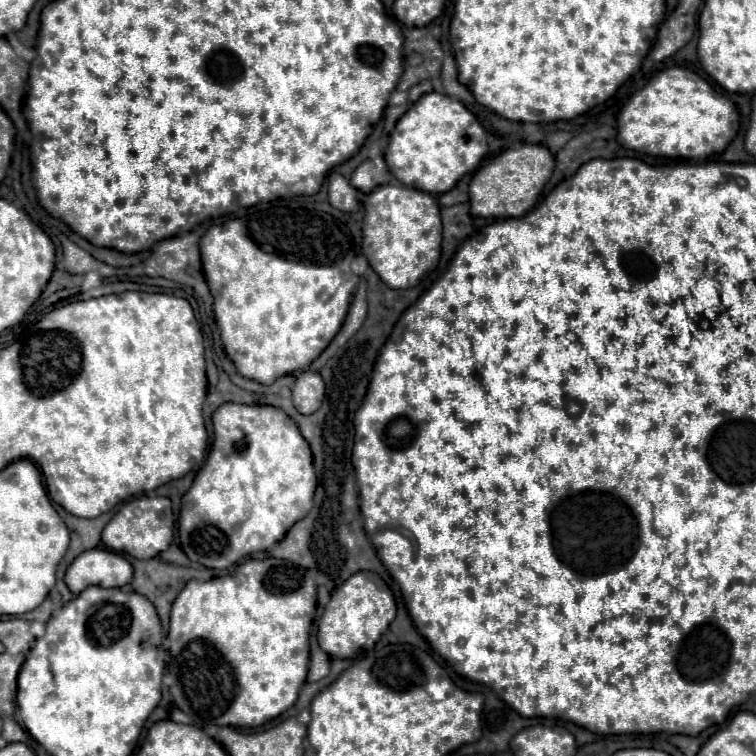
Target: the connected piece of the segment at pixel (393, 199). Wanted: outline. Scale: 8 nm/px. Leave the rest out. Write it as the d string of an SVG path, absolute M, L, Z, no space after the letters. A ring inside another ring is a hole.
M379 185L373 189L367 195L361 249L383 283L393 289L415 287L439 263L441 217L435 197L411 187Z

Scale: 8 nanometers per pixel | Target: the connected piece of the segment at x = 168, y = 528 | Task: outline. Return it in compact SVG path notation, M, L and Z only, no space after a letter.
M135 497L129 503L129 511L119 511L103 529L103 543L117 551L127 553L137 559L151 559L157 557L161 551L169 547L173 539L173 509L167 497Z

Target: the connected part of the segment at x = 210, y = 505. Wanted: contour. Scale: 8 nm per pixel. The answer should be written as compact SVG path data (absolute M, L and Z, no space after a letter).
M223 403L213 413L213 447L193 485L183 495L179 515L179 541L185 555L209 569L227 569L239 559L267 551L285 537L289 527L301 521L313 507L317 477L309 443L299 433L297 423L279 407Z

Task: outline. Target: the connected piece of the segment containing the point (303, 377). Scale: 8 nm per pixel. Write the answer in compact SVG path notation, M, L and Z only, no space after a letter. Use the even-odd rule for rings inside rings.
M303 371L295 379L293 387L293 405L299 413L311 415L321 407L321 401L325 397L325 383L319 373L315 371Z

